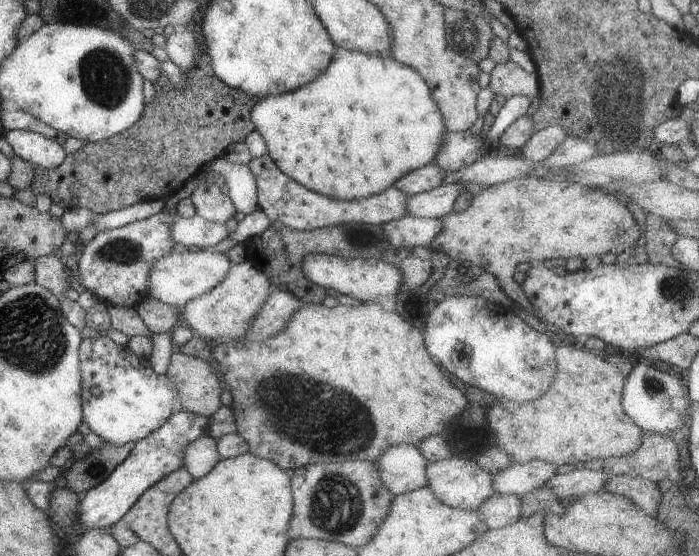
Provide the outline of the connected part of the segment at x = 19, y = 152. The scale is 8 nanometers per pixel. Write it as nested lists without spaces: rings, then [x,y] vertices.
[[[11,129],[5,133],[4,140],[15,155],[35,167],[55,168],[63,162],[66,155],[55,139],[48,139],[31,131]]]

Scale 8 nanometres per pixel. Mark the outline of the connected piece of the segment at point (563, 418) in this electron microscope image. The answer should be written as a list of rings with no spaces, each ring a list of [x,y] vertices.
[[[571,345],[556,347],[555,364],[555,380],[539,398],[523,404],[501,400],[487,410],[487,424],[496,436],[497,448],[507,453],[515,463],[543,461],[554,465],[593,460],[605,462],[609,458],[623,457],[636,451],[642,429],[625,414],[621,406],[624,378],[617,367],[601,353]]]

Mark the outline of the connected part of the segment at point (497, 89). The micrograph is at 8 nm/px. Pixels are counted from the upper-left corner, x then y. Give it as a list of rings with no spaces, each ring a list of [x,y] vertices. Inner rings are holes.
[[[510,60],[505,64],[496,64],[490,73],[488,89],[495,95],[505,98],[523,95],[530,99],[540,90],[540,82],[536,71],[523,70]]]

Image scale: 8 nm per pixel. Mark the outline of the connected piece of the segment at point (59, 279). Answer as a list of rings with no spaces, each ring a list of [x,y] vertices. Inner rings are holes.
[[[43,255],[31,260],[34,266],[34,282],[54,295],[63,296],[71,288],[69,269],[65,267],[59,255]]]

